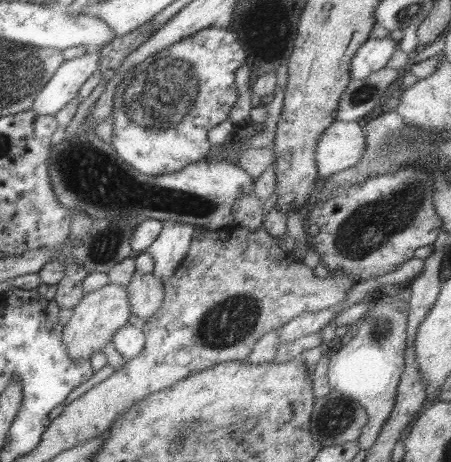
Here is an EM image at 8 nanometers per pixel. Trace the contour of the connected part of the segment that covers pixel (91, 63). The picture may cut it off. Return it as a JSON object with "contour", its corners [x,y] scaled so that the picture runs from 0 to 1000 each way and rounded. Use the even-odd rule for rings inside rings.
{"contour":[[[191,108],[184,119],[144,128],[86,195],[67,236],[82,251],[120,249],[169,206],[197,162],[217,147],[222,115]]]}

